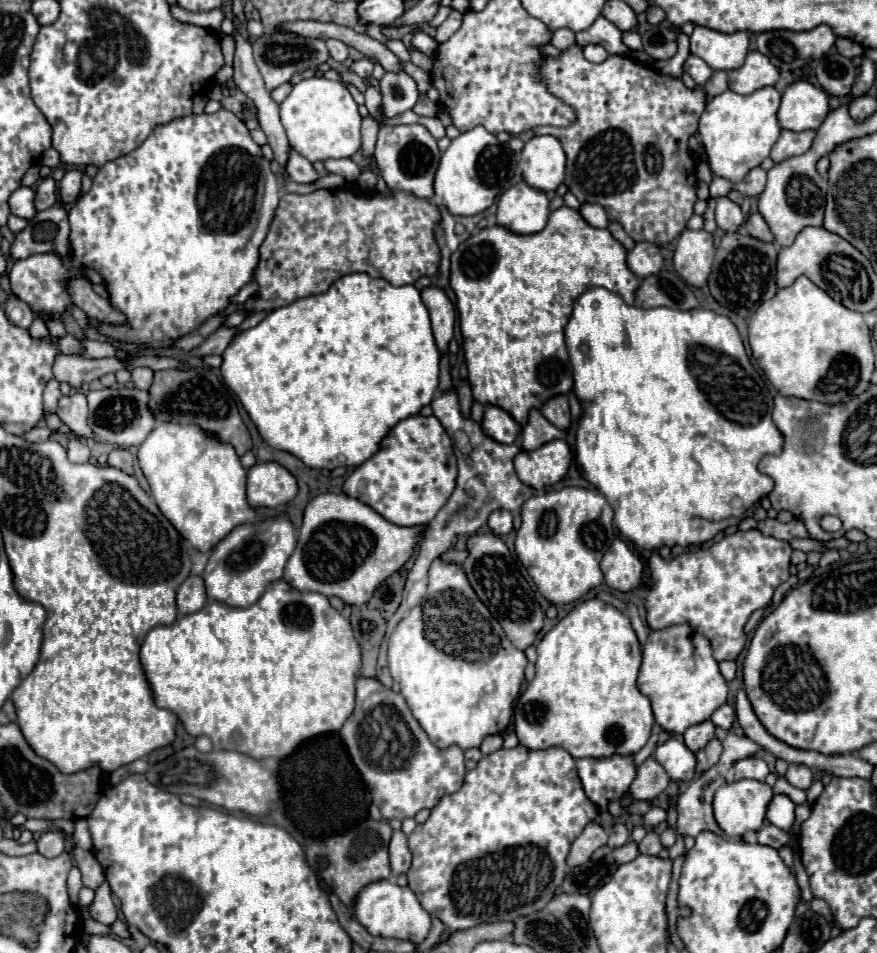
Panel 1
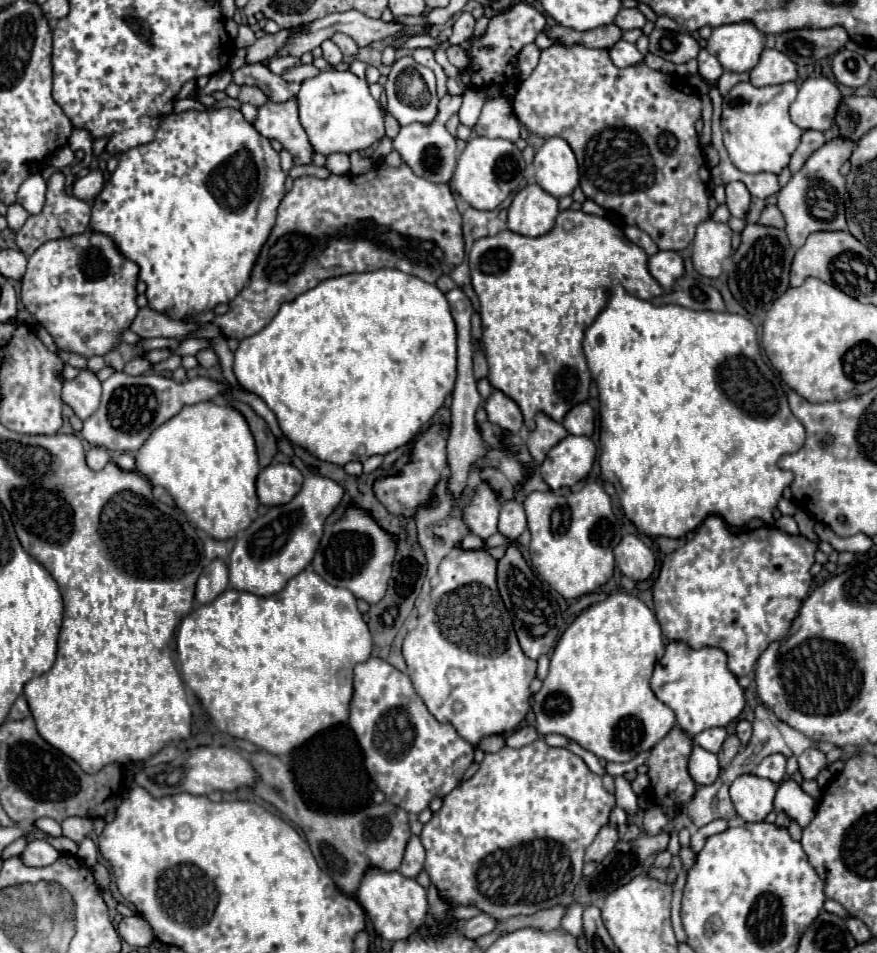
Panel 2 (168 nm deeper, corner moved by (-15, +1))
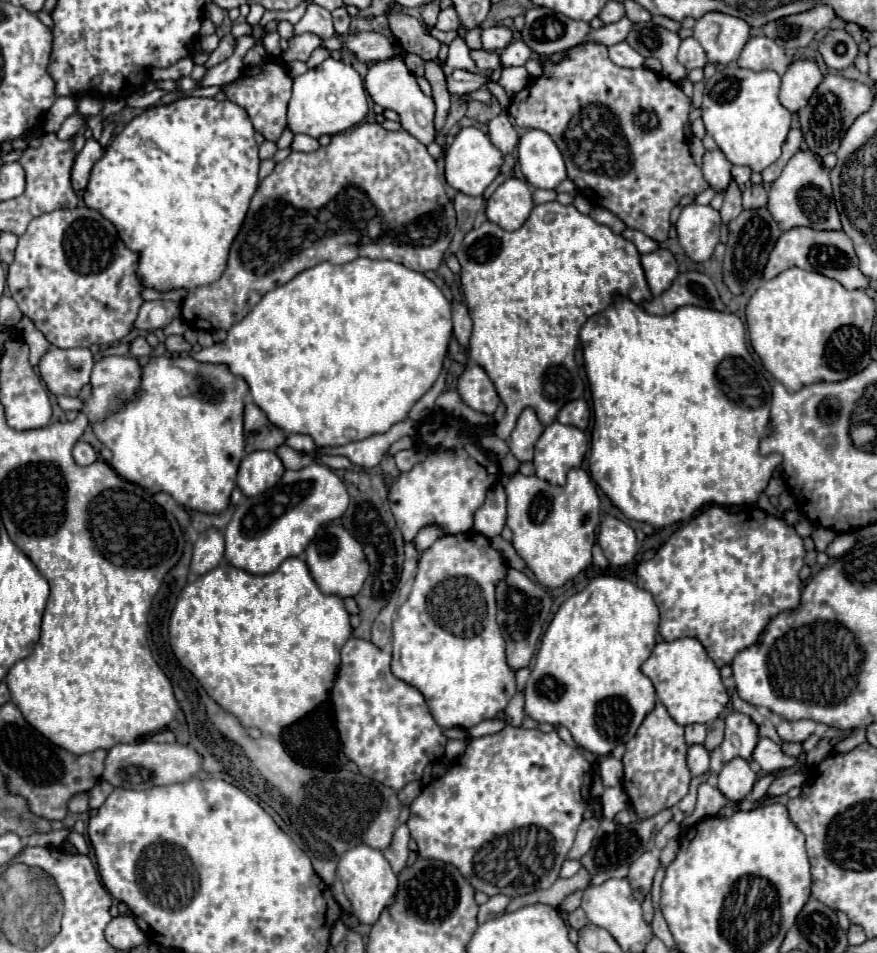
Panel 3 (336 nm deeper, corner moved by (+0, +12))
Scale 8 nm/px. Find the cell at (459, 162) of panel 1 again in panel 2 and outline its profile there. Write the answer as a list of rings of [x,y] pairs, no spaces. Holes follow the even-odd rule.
[[[477,136],[467,142],[467,148],[461,152],[457,160],[457,168],[453,174],[453,186],[459,196],[469,202],[477,210],[495,210],[509,194],[517,192],[523,184],[525,160],[521,150],[503,138],[485,138]]]

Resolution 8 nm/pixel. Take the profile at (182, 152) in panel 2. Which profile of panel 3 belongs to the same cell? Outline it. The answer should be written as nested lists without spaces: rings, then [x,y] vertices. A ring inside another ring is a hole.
[[[184,97],[168,105],[156,105],[134,117],[112,139],[92,169],[84,203],[102,213],[116,227],[124,245],[140,255],[138,279],[144,287],[174,291],[210,285],[224,273],[230,245],[248,213],[248,203],[240,199],[238,191],[246,181],[246,151],[252,147],[258,147],[254,127],[246,111],[232,101]]]

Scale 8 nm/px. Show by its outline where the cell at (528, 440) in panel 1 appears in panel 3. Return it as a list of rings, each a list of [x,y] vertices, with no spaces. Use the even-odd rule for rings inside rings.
[[[524,409],[520,413],[516,429],[512,431],[510,441],[508,441],[508,447],[518,461],[532,461],[534,443],[542,435],[542,429],[544,429],[544,425],[538,421],[538,417],[532,409]]]

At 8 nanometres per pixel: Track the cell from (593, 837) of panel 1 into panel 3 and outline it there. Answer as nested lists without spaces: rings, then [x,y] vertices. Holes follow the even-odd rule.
[[[590,817],[590,819],[582,821],[582,825],[578,829],[578,835],[576,835],[576,841],[574,841],[574,845],[568,853],[568,859],[580,859],[582,855],[588,853],[588,849],[592,845],[592,839],[598,831],[598,825],[600,825],[600,821],[596,817]]]

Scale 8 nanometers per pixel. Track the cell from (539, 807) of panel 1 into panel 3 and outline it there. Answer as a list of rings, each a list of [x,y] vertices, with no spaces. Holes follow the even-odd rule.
[[[506,725],[500,733],[494,735],[486,735],[486,737],[478,737],[478,739],[470,739],[468,747],[464,751],[464,755],[448,769],[448,773],[436,781],[432,781],[428,787],[422,789],[422,793],[412,801],[410,805],[410,819],[408,819],[408,829],[412,839],[418,845],[418,857],[420,859],[436,859],[436,861],[444,861],[450,863],[454,867],[460,869],[460,873],[464,875],[464,879],[468,879],[468,883],[474,887],[474,891],[482,891],[486,895],[508,895],[508,897],[518,897],[518,895],[526,895],[532,893],[536,889],[548,889],[560,873],[560,867],[574,843],[576,831],[584,819],[584,809],[590,801],[590,783],[592,783],[592,765],[584,759],[584,755],[572,747],[568,747],[558,731],[550,731],[544,733],[540,729],[524,729],[524,727],[512,727]]]

